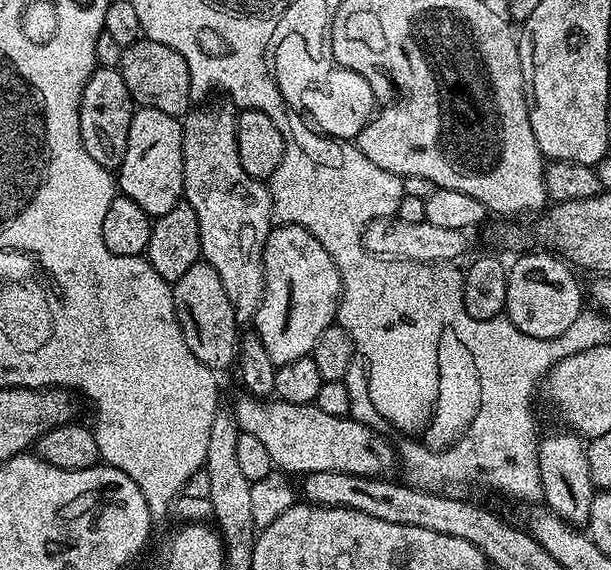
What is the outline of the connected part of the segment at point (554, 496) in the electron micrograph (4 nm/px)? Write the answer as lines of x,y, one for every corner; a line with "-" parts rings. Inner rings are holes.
568,429
560,430
554,435
547,436
546,439
544,436
537,445
541,499
544,506
555,512
560,519
581,529
589,522
595,494
591,469
587,465
586,444
583,442
582,436

